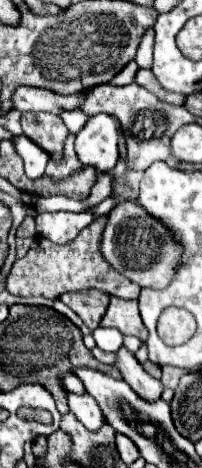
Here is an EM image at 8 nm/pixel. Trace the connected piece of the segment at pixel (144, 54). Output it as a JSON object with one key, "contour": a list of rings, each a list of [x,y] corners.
{"contour":[[[140,46],[136,54],[136,64],[140,68],[152,68],[152,48],[150,46]]]}

